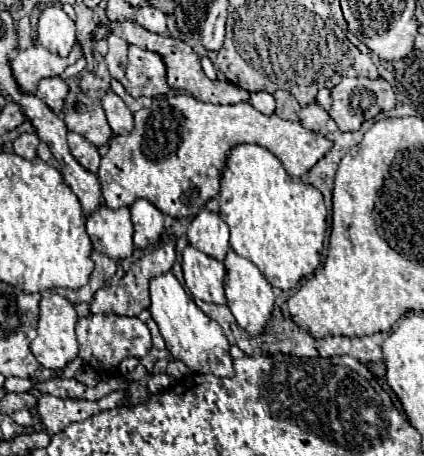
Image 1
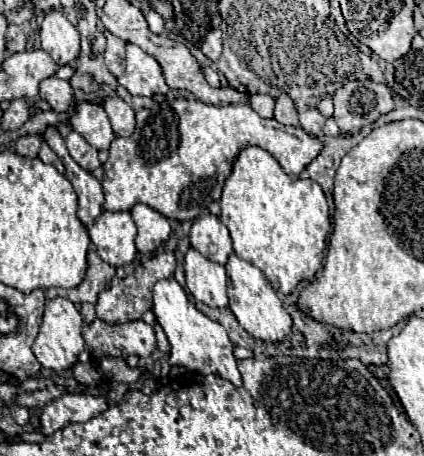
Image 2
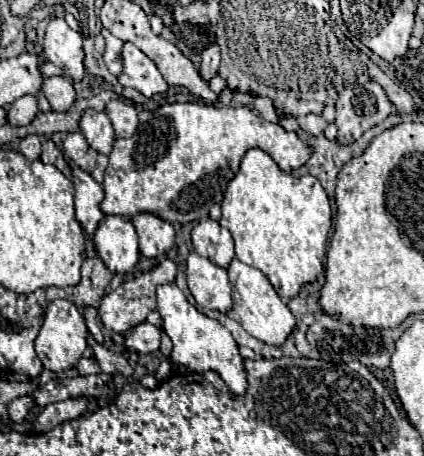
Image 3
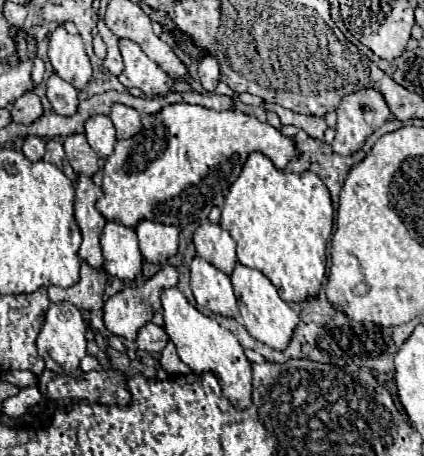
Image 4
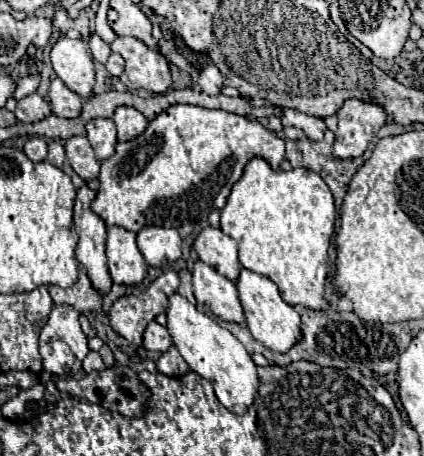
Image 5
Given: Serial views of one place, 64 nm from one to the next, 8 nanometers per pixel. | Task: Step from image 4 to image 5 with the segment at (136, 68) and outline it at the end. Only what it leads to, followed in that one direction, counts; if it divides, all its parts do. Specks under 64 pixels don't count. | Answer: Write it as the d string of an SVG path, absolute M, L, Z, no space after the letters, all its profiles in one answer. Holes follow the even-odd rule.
M116 38L110 48L126 60L126 70L120 80L128 86L130 92L144 88L148 92L162 94L172 86L172 76L166 58L146 48L140 40Z

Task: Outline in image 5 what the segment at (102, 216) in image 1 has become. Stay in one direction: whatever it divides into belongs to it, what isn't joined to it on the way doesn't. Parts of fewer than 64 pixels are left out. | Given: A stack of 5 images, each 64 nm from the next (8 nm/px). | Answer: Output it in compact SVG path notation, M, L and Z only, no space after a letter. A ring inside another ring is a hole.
M110 226L106 234L106 256L108 256L108 270L116 284L140 284L146 276L148 264L136 246L136 234L120 228Z

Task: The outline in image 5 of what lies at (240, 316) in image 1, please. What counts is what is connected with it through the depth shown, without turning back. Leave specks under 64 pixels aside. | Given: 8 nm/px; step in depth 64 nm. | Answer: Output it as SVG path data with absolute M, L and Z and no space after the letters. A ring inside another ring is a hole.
M242 268L236 280L236 288L238 288L238 298L242 302L246 326L252 332L252 336L274 352L288 352L292 344L300 340L300 316L290 304L286 304L280 298L278 286L270 278Z

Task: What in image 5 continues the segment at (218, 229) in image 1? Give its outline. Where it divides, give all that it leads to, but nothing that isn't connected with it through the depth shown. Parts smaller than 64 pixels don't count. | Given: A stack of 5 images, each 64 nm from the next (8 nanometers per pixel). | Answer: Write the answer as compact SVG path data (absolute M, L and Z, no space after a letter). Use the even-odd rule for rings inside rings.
M204 228L194 240L194 250L198 252L198 258L216 268L216 272L228 276L230 280L236 280L240 272L238 244L220 228Z

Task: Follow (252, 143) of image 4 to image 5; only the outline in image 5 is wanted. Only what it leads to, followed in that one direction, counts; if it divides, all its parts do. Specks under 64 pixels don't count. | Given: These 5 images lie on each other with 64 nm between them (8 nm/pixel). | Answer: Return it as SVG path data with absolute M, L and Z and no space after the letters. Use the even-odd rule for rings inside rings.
M174 104L148 122L146 130L128 142L118 142L116 154L102 162L100 168L100 188L92 202L92 210L108 224L122 226L126 230L138 232L144 224L156 224L164 228L180 228L192 222L206 222L208 214L218 208L222 210L230 188L242 176L244 166L250 158L264 158L274 170L280 168L286 154L286 142L272 130L262 126L258 120L248 120L246 116L208 110L202 106Z

